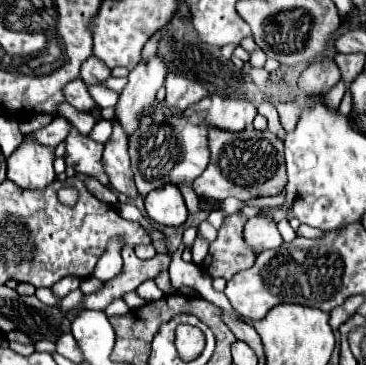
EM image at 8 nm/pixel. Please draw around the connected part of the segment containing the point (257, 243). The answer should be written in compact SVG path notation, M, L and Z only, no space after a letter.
M251 217L245 223L243 237L245 237L245 243L255 253L261 253L265 249L277 249L283 243L283 237L279 235L277 225L265 217Z

